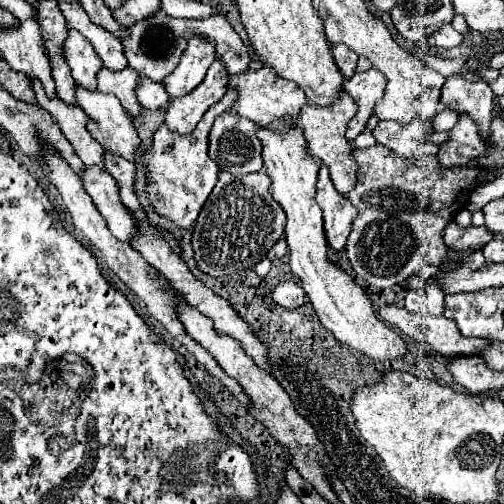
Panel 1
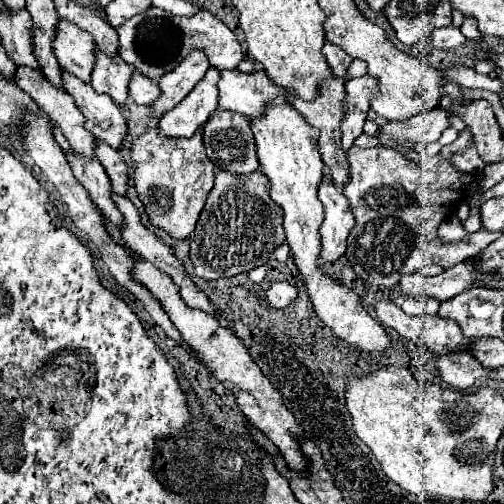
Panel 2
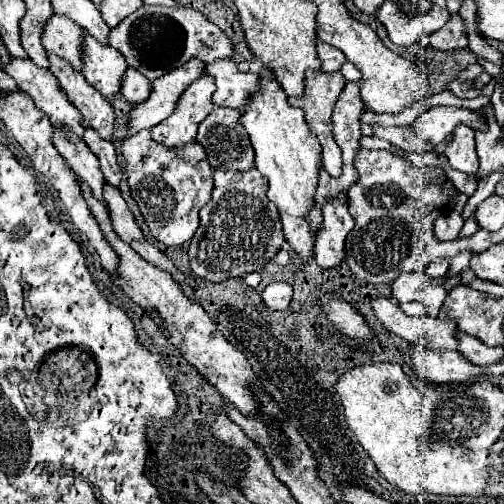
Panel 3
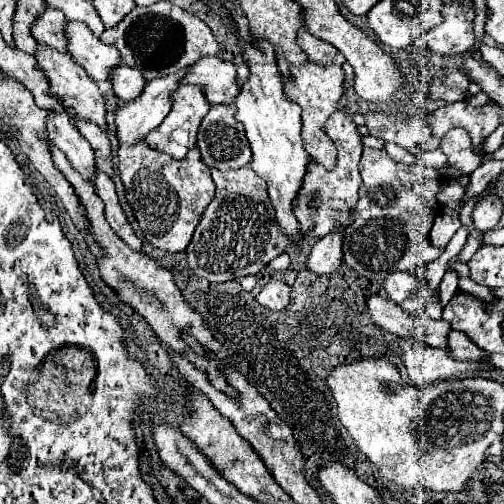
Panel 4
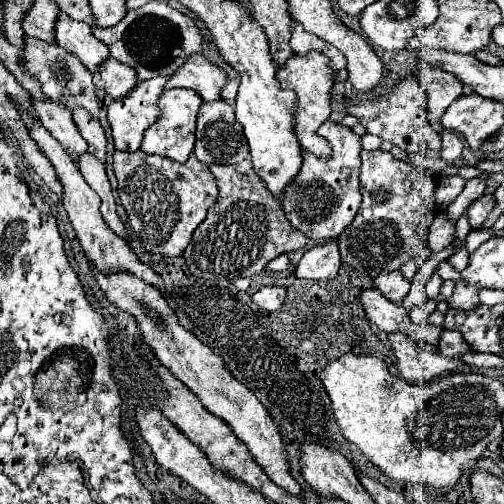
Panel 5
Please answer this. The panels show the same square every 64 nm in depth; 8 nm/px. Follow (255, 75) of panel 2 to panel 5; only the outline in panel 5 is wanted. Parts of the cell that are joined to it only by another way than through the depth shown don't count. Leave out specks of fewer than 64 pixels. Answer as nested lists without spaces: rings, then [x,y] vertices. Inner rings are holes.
[[[192,54],[184,64],[170,76],[164,84],[166,88],[192,88],[200,94],[202,100],[212,102],[220,100],[220,90],[226,84],[226,76],[214,64],[210,64],[204,56]]]

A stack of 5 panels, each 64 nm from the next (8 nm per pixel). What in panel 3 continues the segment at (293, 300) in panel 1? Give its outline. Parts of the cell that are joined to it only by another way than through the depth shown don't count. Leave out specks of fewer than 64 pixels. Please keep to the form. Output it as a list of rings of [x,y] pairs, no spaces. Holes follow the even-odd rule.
[[[272,282],[262,292],[262,300],[272,310],[284,310],[292,300],[292,286],[284,282]]]

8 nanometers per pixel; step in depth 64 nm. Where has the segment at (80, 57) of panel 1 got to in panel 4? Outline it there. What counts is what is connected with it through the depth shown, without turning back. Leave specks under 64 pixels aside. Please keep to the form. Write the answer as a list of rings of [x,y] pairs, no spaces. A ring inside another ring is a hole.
[[[48,4],[40,14],[40,20],[32,24],[32,36],[36,36],[38,42],[44,42],[60,52],[68,52],[64,40],[64,14]]]

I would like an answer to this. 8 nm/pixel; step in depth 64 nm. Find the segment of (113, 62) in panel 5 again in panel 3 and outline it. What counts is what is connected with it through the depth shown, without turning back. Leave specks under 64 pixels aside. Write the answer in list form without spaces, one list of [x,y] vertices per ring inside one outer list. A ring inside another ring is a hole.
[[[128,68],[128,72],[124,72],[122,84],[120,84],[120,96],[124,96],[126,102],[140,104],[148,98],[150,90],[152,90],[152,84],[146,76],[140,76],[140,72],[136,72],[134,68]]]

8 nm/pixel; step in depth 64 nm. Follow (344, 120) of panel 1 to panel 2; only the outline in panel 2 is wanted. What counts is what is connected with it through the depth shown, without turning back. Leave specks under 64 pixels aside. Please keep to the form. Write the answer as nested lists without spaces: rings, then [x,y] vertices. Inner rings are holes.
[[[328,78],[324,82],[320,82],[320,92],[318,92],[318,98],[316,100],[310,100],[310,102],[304,102],[304,100],[298,100],[294,98],[292,100],[292,106],[304,114],[306,122],[310,126],[316,126],[320,130],[320,154],[322,154],[322,160],[326,164],[326,170],[328,174],[332,176],[332,182],[336,186],[344,186],[348,184],[348,178],[350,178],[350,170],[348,170],[348,160],[342,152],[342,146],[340,146],[340,120],[342,120],[342,98],[344,98],[344,78]]]

